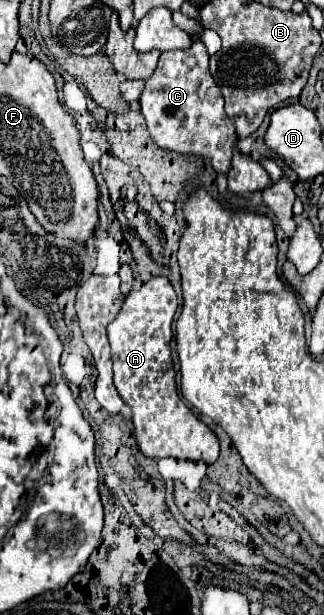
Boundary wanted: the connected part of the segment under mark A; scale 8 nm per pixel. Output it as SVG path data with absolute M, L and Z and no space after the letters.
M152 277L140 289L132 289L126 301L108 325L108 341L112 347L114 385L132 409L134 437L138 449L152 459L176 457L190 461L214 463L218 459L218 437L214 431L192 413L178 397L176 373L170 355L172 319L178 307L172 283L166 277Z

